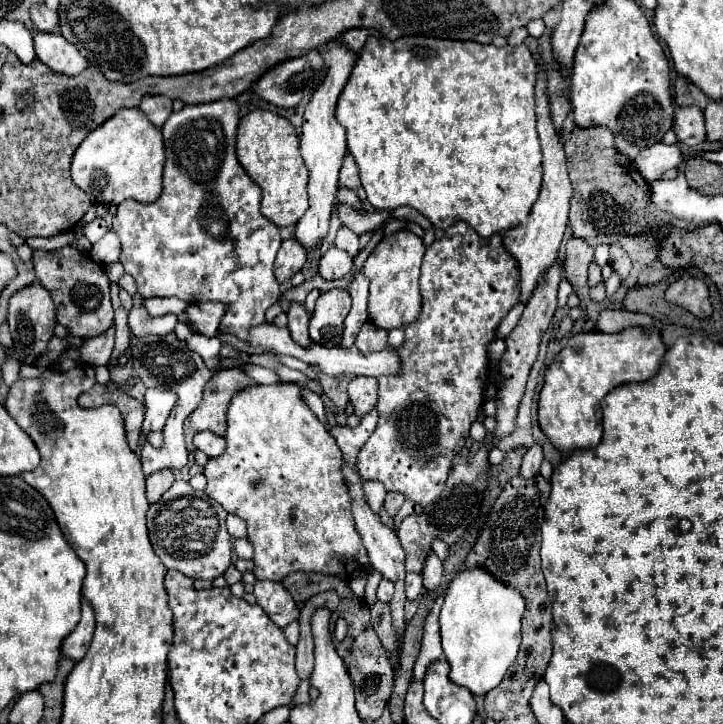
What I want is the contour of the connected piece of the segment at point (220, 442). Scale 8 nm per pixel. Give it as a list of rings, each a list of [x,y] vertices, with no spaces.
[[[199,431],[195,435],[195,447],[201,449],[207,457],[219,457],[225,453],[227,443],[223,437],[211,433],[211,431]]]

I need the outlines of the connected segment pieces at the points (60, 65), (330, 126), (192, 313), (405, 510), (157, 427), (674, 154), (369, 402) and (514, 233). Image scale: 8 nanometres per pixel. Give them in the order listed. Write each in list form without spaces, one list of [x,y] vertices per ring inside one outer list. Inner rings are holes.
[[[33,33],[37,59],[43,61],[51,71],[61,75],[79,75],[87,69],[87,59],[77,51],[73,43],[69,43],[61,33]]]
[[[333,41],[319,47],[319,51],[323,51],[323,59],[327,59],[329,73],[327,73],[327,79],[313,93],[313,99],[305,109],[303,133],[301,133],[301,155],[303,155],[303,161],[307,165],[307,169],[309,169],[311,207],[301,217],[301,221],[297,223],[295,239],[305,249],[313,249],[315,245],[319,245],[327,237],[329,223],[331,223],[331,213],[335,211],[335,197],[337,197],[337,189],[339,189],[339,169],[341,169],[343,157],[347,153],[345,129],[335,119],[335,107],[337,107],[337,99],[339,99],[343,87],[347,85],[347,79],[351,75],[355,59],[357,59],[355,53],[349,53],[345,47],[339,47],[339,43],[333,43]]]
[[[191,303],[181,315],[181,323],[189,323],[195,331],[205,337],[217,337],[217,329],[223,317],[223,303]]]
[[[405,501],[403,505],[401,505],[401,509],[397,511],[397,515],[395,515],[395,523],[393,523],[393,529],[397,529],[399,527],[399,521],[403,519],[403,517],[407,517],[408,515],[417,514],[421,515],[423,513],[423,508],[415,503],[411,503],[411,501]]]
[[[153,387],[147,389],[145,393],[145,421],[143,421],[143,433],[147,435],[149,431],[161,431],[165,427],[165,421],[171,413],[171,409],[177,403],[177,393],[167,389],[167,387]]]
[[[665,143],[651,145],[635,157],[635,165],[647,183],[659,181],[665,171],[679,167],[681,161],[683,161],[683,155],[681,155],[679,147],[665,145]]]
[[[355,377],[349,383],[349,401],[359,419],[367,415],[377,403],[377,379],[375,377]]]
[[[539,71],[537,77],[537,91],[535,91],[535,101],[537,101],[537,131],[539,131],[539,139],[541,139],[541,149],[543,149],[543,185],[541,185],[541,193],[539,199],[535,201],[529,221],[525,225],[519,225],[511,231],[507,231],[503,235],[503,247],[507,249],[507,253],[511,253],[511,257],[517,261],[519,271],[521,271],[521,295],[519,295],[519,303],[527,303],[529,297],[533,295],[533,291],[539,285],[539,279],[555,265],[557,255],[559,255],[559,245],[567,227],[567,213],[569,213],[569,199],[573,195],[573,187],[569,181],[569,173],[567,173],[567,159],[565,159],[565,151],[561,145],[559,135],[553,129],[551,123],[551,115],[549,115],[549,103],[547,103],[547,95],[545,95],[545,73]]]

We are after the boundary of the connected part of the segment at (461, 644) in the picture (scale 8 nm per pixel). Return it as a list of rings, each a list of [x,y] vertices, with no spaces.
[[[481,567],[457,573],[441,609],[441,639],[443,655],[449,663],[449,679],[455,685],[467,687],[473,695],[487,695],[497,687],[517,659],[523,611],[525,603],[519,591],[491,579]]]

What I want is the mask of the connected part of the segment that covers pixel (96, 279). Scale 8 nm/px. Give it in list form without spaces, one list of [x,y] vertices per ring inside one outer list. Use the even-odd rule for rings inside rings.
[[[69,245],[57,251],[33,251],[33,267],[39,283],[51,293],[57,307],[57,321],[67,327],[71,335],[91,339],[105,333],[113,325],[109,279],[103,265],[95,263],[87,253]]]

